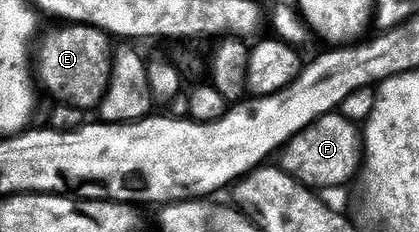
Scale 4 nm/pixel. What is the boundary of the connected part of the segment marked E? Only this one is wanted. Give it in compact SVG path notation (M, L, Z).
M57 25L60 25L57 29L52 29L44 38L39 38L34 49L34 73L39 84L44 84L50 92L65 97L68 100L65 102L73 106L99 106L112 82L113 38L93 25Z

